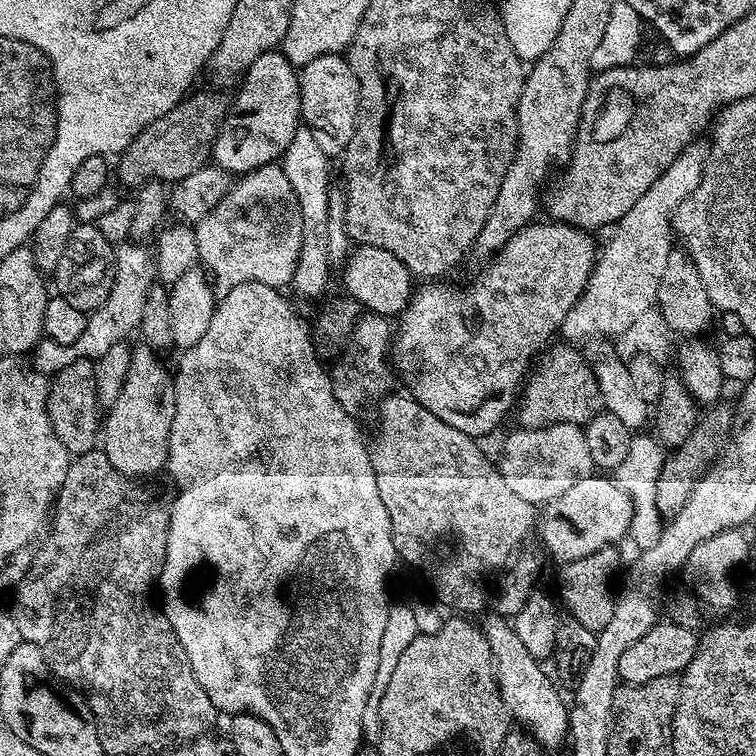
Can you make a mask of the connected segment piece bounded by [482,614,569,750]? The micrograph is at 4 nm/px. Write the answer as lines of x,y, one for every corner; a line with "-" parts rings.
495,614
483,621
484,637
490,642
492,662
496,670
496,685
500,688
500,697
508,708
508,715
517,725
523,726
543,748
555,750
560,743
569,739
569,705
560,701
560,692
556,684
539,668
538,660
522,644
513,625
503,616

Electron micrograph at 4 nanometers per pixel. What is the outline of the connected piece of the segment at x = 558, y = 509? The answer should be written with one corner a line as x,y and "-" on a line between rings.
593,474
574,486
566,489
564,494
558,495
548,501
538,512
538,540
543,551
556,559
560,564
569,564
578,558
586,558
586,554
594,554
594,550
619,545
620,539
624,540
628,535
628,527
631,526
632,503
626,493
616,485
615,479
608,474

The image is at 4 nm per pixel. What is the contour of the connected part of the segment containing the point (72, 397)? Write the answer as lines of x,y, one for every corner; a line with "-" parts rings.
75,360
51,377
48,386
48,417
50,426
69,454
90,452
97,447
102,432
102,405
95,389
95,363

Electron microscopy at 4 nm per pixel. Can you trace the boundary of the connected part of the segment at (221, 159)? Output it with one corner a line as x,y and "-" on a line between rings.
273,50
254,58
239,81
240,89
228,117
220,124
220,132
212,147
215,167
229,174
252,172
283,157
294,130
301,127
300,78
297,69
285,58
283,51

